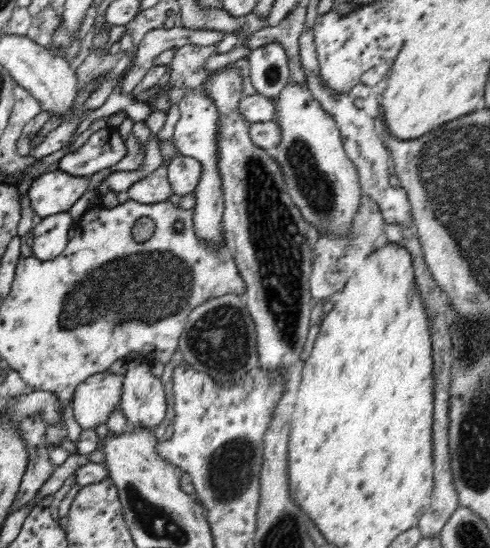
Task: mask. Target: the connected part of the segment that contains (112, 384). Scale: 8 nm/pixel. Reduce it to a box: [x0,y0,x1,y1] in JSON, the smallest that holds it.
[71,372,123,428]

